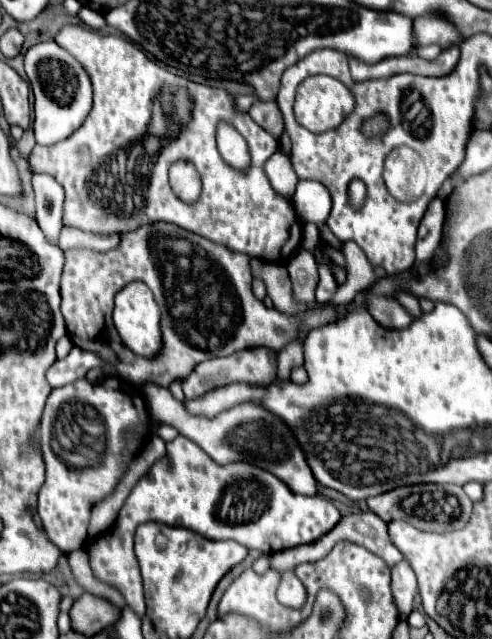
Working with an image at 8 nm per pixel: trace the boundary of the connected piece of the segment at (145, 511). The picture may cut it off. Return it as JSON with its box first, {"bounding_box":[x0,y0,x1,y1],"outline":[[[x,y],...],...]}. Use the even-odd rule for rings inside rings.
{"bounding_box":[87,435,339,617],"outline":[[[179,435],[167,443],[165,457],[131,489],[117,521],[101,537],[95,537],[95,543],[87,545],[87,553],[93,575],[115,587],[123,595],[127,607],[143,617],[146,613],[144,588],[133,553],[133,535],[141,523],[157,521],[173,527],[187,527],[207,539],[233,539],[247,549],[275,553],[317,541],[323,533],[333,529],[339,519],[339,511],[331,501],[325,501],[325,497],[297,495],[275,475],[247,463],[217,465],[197,443]],[[191,463],[197,463],[197,467]],[[231,505],[235,505],[235,511]]]}

